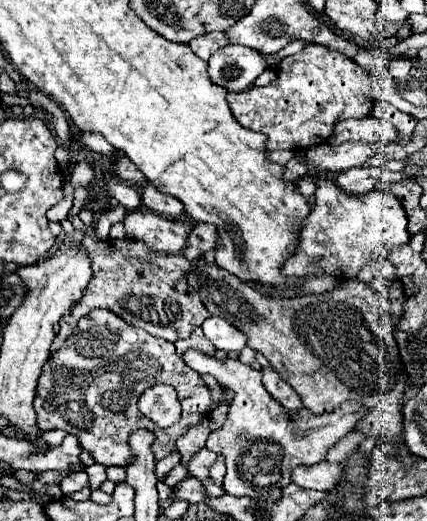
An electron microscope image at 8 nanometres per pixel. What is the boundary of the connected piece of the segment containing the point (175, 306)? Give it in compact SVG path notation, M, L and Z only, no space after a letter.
M197 223L193 227L193 233L189 235L189 245L185 253L179 257L165 257L149 251L139 241L97 241L93 237L83 239L83 247L89 251L93 259L93 279L89 281L85 289L85 297L59 321L59 333L53 339L55 353L61 343L71 335L71 329L75 329L77 321L89 313L89 309L105 307L117 313L127 323L145 329L147 333L161 337L165 341L175 343L177 339L187 339L201 323L209 317L209 311L197 297L197 291L185 281L189 269L193 269L193 261L197 257L203 257L203 253L215 249L217 245L217 227L209 223Z

